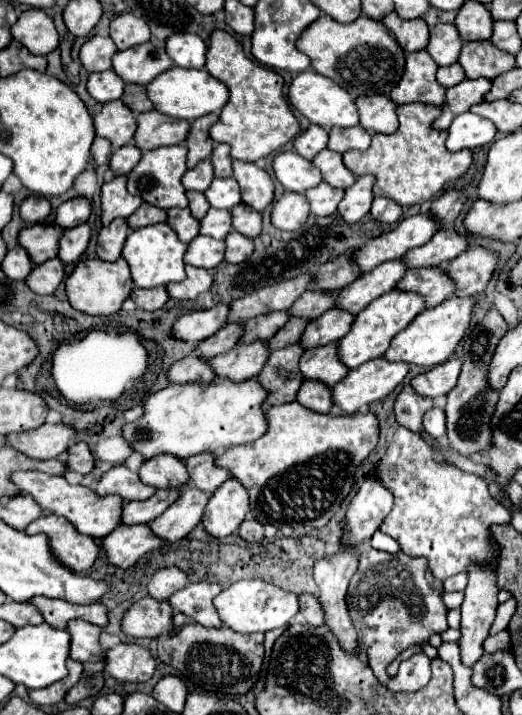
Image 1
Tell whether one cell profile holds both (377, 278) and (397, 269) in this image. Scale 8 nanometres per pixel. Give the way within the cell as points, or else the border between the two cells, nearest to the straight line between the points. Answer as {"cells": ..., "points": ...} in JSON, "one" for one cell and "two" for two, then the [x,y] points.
{"cells":"one","points":[[387,273]]}

